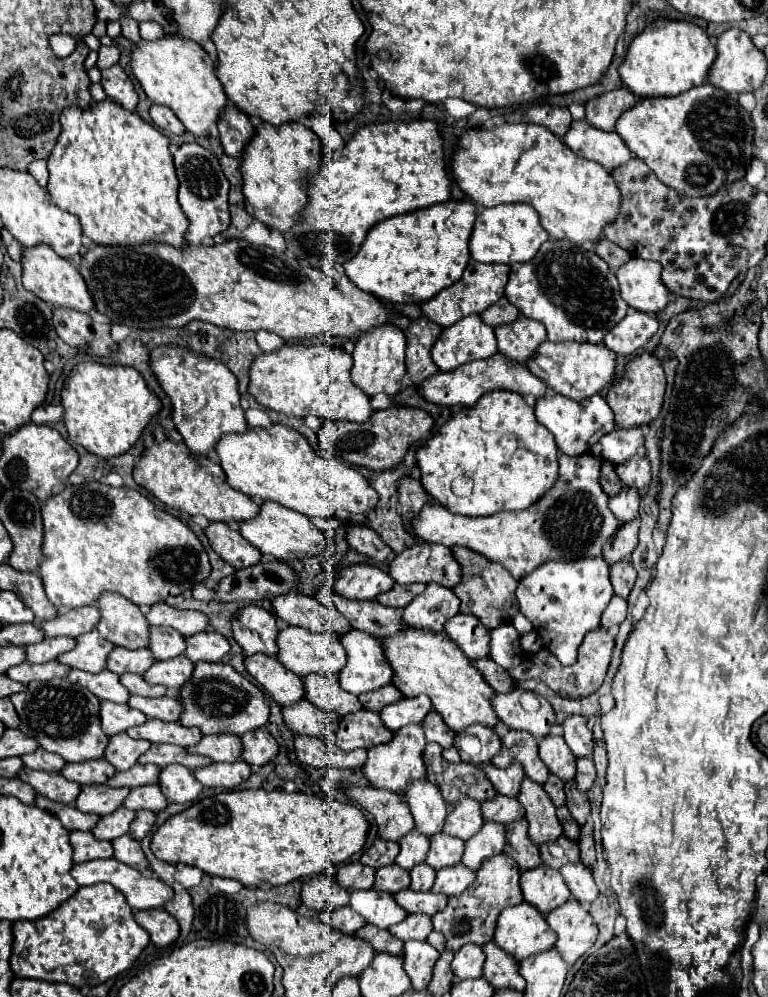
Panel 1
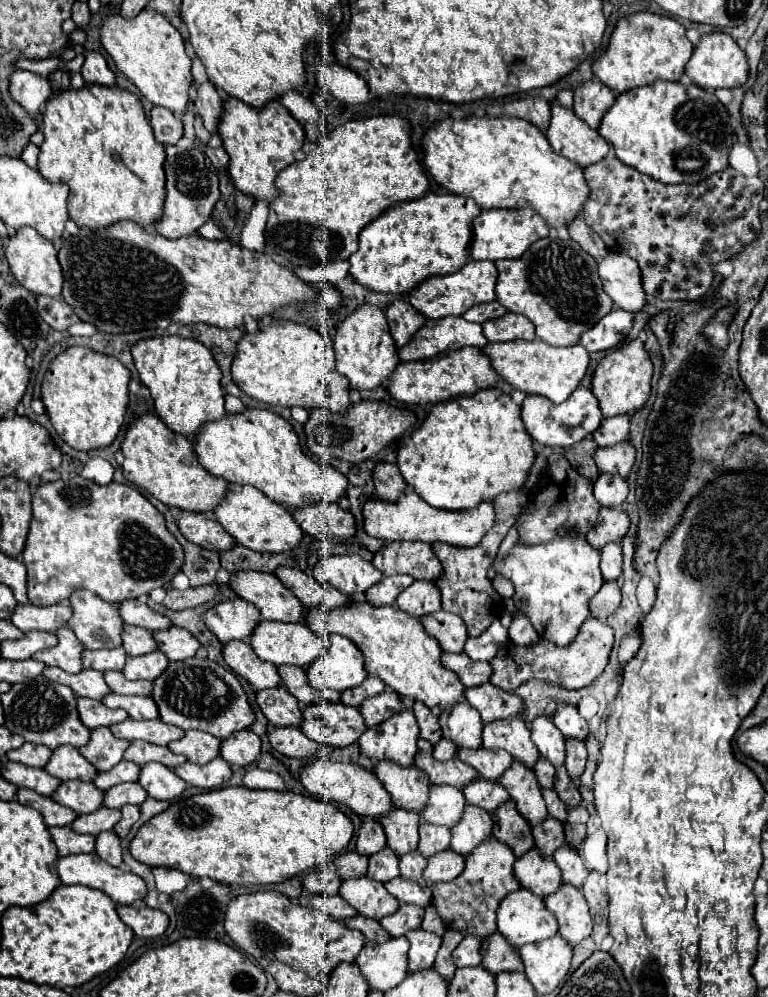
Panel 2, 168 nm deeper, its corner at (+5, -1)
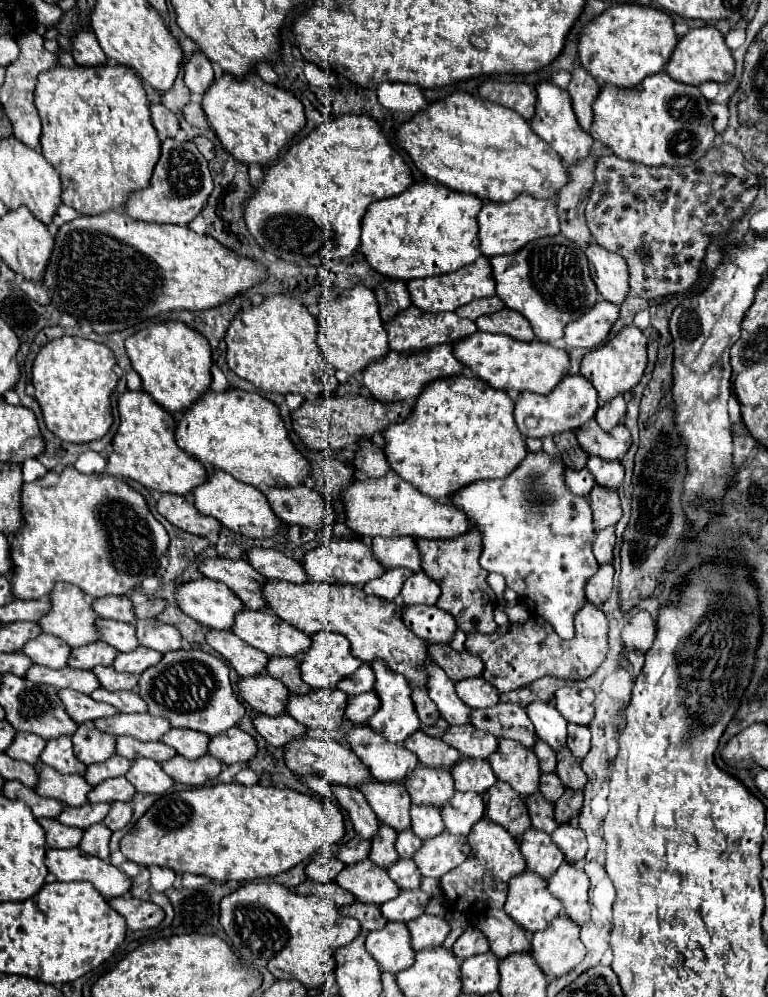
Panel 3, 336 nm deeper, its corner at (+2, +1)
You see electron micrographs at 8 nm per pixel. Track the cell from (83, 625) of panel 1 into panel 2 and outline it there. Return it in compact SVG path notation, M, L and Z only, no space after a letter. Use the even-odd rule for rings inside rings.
M31 603L17 605L11 623L25 631L57 631L59 627L67 625L67 617L71 617L71 607L67 603L55 603L47 607L35 607Z

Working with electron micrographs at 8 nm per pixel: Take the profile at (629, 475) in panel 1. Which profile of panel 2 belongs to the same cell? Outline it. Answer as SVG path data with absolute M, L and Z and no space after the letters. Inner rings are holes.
M621 441L611 447L599 447L593 453L593 459L601 471L619 473L621 477L627 477L635 463L635 449L629 441Z

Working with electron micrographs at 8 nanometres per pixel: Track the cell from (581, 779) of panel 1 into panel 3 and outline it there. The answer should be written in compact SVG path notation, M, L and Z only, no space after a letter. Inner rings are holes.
M568 725L568 749L578 761L582 761L590 751L590 729Z

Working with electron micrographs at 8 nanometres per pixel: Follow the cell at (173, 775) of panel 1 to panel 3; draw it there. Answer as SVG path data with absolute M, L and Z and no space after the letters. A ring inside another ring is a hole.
M134 759L134 765L126 773L126 779L136 787L138 793L166 793L172 785L174 779L170 779L160 763L152 759Z

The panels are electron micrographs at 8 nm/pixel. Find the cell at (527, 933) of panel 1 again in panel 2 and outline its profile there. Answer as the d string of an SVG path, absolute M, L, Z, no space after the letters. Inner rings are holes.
M521 887L513 893L507 893L507 897L501 901L497 909L497 931L505 935L513 947L521 947L525 943L539 943L547 937L553 937L557 933L557 921L539 895Z

